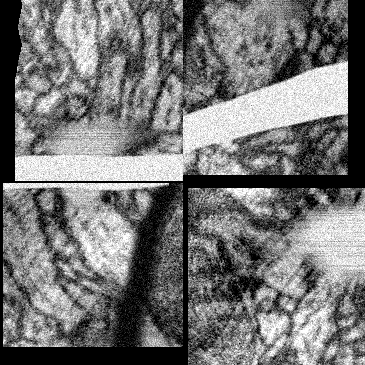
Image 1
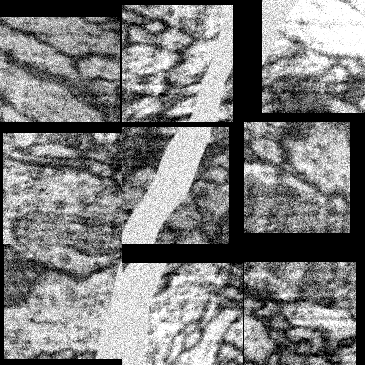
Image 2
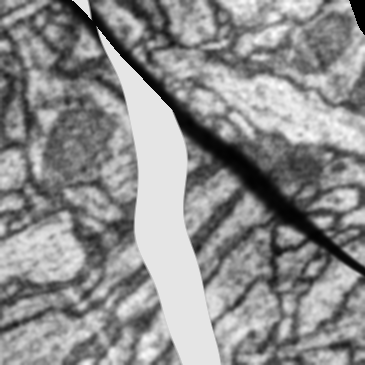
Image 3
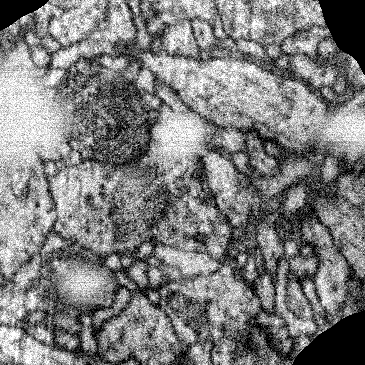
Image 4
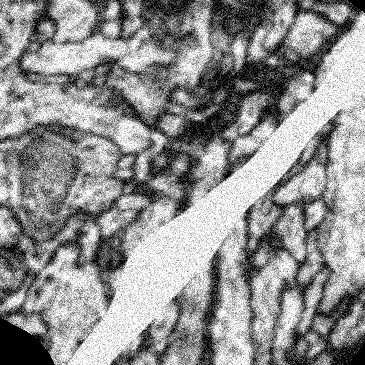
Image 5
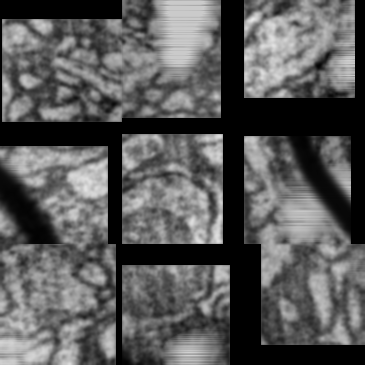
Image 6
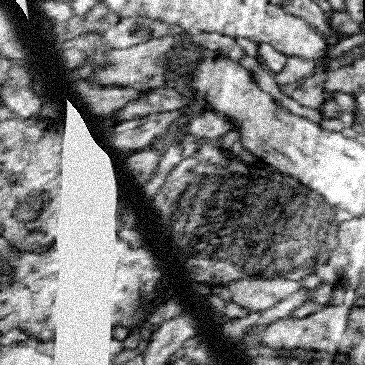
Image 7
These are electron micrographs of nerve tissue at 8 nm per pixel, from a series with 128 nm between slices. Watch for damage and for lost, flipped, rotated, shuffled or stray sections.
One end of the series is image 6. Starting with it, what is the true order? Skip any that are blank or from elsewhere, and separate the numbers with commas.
6, 4, 1, 7, 2, 5, 3

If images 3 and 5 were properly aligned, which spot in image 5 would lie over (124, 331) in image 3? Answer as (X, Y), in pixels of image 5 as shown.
(230, 326)

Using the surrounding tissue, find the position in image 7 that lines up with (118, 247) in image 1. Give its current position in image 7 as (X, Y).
(200, 78)

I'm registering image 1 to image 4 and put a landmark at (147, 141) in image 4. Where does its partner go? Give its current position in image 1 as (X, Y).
(168, 246)

